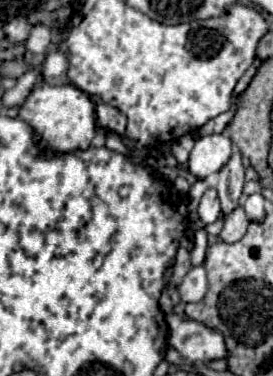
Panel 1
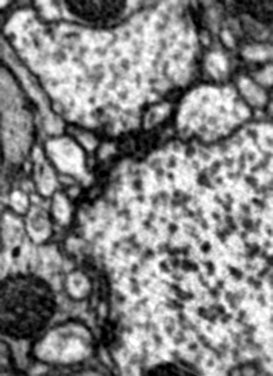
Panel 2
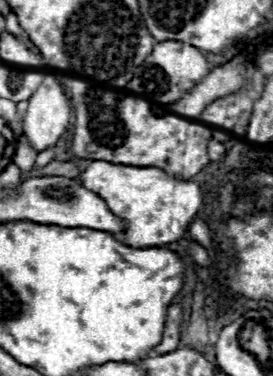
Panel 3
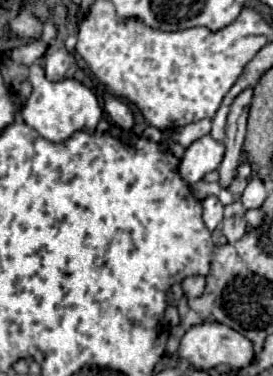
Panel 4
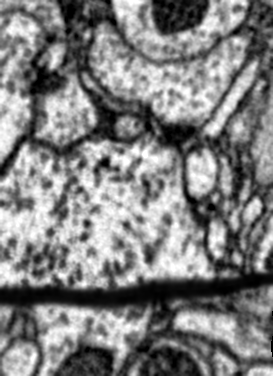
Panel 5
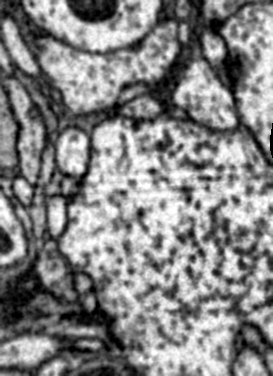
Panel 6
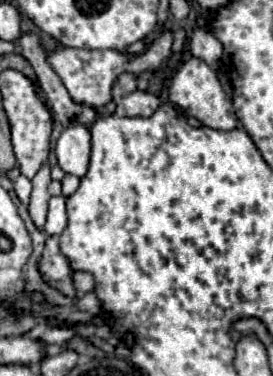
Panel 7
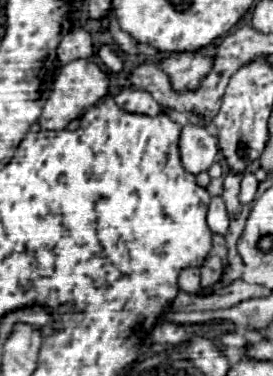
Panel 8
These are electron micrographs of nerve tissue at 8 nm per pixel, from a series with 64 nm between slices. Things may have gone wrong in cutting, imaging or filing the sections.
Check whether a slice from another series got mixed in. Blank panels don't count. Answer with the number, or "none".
3

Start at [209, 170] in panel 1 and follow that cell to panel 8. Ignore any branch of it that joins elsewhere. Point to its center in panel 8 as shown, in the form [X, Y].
[197, 150]

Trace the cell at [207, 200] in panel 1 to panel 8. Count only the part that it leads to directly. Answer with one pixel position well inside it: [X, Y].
[217, 220]

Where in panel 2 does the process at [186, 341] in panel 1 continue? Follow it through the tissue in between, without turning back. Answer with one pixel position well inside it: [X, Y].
[72, 344]

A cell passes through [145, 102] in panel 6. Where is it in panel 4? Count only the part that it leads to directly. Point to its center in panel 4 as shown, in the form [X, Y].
[120, 113]

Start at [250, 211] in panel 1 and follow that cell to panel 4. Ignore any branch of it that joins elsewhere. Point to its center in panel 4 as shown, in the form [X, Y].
[255, 194]

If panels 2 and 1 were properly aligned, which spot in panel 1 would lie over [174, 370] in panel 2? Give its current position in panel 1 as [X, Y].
[98, 370]

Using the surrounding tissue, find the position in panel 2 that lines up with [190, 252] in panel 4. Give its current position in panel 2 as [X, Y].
[82, 252]

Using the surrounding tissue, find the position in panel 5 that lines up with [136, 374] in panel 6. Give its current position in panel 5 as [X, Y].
[134, 349]

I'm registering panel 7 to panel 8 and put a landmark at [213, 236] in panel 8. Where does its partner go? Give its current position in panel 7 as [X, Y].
[59, 236]

